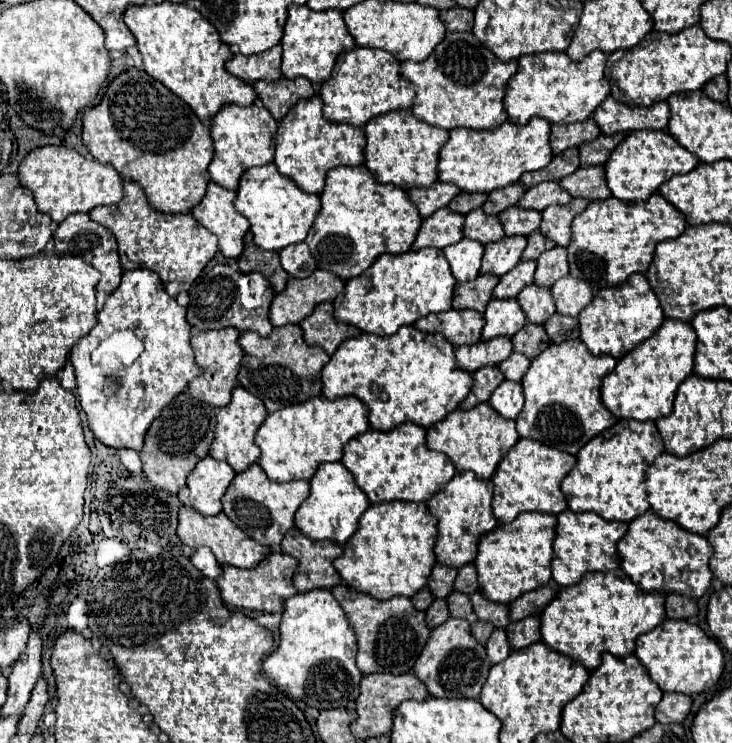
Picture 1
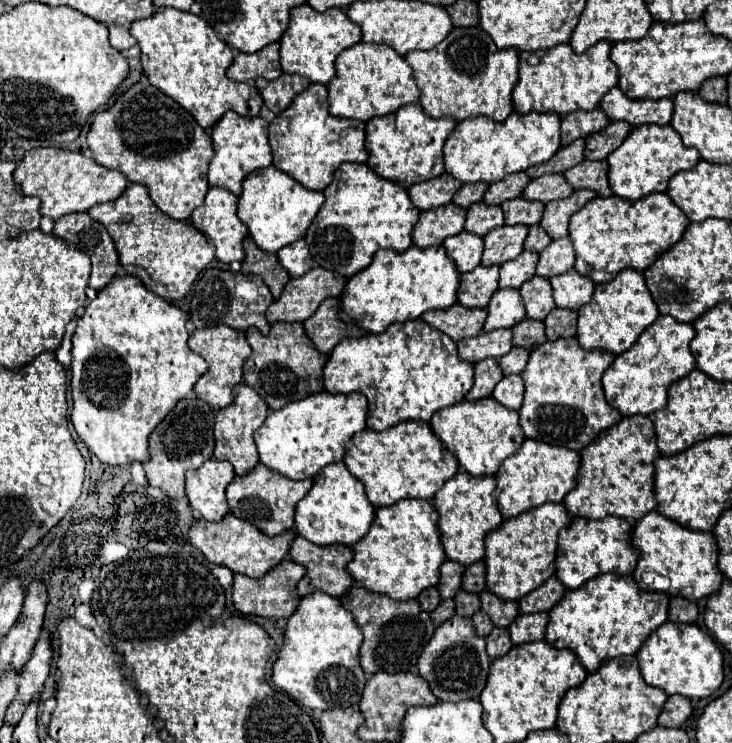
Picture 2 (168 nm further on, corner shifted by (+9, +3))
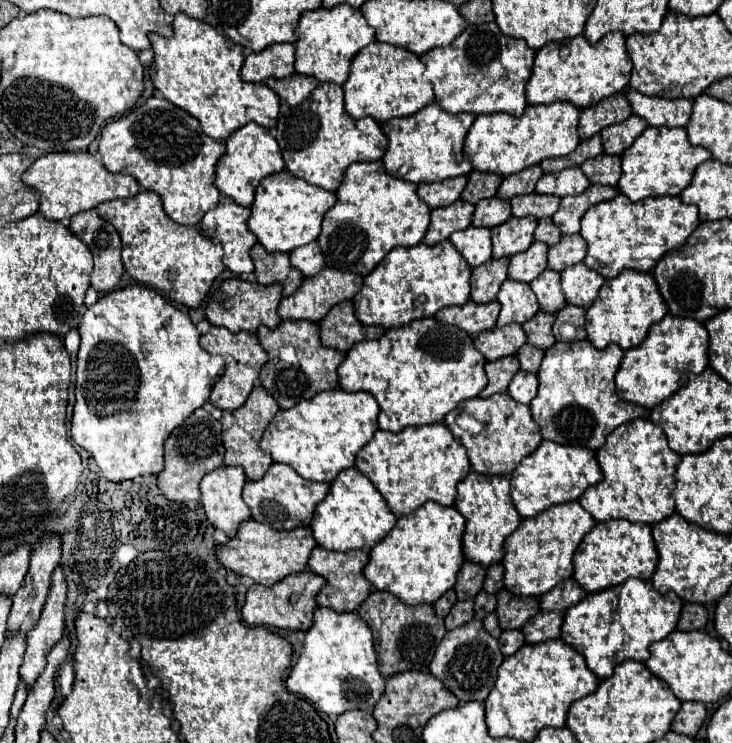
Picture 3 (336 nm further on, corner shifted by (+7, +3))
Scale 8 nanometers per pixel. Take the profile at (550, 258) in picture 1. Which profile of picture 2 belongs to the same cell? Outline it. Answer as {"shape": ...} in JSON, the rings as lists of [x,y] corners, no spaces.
{"shape":[[[569,237],[555,239],[541,251],[541,259],[537,263],[537,275],[553,277],[569,271],[575,265],[575,249]]]}

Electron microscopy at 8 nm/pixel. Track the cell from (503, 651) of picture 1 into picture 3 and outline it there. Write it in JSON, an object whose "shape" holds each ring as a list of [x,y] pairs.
{"shape":[[[503,631],[499,637],[499,647],[505,657],[513,655],[521,645],[525,645],[525,637],[521,631]]]}

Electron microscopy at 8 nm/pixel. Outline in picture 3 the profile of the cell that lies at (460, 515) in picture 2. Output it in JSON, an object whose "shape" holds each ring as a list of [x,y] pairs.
{"shape":[[[471,471],[457,485],[455,509],[465,517],[463,533],[463,555],[467,561],[489,567],[499,563],[503,557],[503,541],[519,527],[521,517],[515,513],[515,507],[509,499],[509,479],[499,475],[479,475]]]}

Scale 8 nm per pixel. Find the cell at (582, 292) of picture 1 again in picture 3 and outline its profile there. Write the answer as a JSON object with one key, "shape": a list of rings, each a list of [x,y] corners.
{"shape":[[[577,263],[561,271],[561,289],[567,303],[583,309],[587,309],[595,301],[603,281],[605,279],[599,273],[591,271],[585,263]]]}

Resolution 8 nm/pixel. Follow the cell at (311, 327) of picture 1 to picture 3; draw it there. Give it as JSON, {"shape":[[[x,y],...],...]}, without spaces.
{"shape":[[[343,301],[335,305],[319,321],[319,329],[321,329],[321,345],[339,349],[339,351],[349,351],[351,345],[363,339],[375,339],[383,335],[381,327],[363,327],[355,319],[351,301]]]}

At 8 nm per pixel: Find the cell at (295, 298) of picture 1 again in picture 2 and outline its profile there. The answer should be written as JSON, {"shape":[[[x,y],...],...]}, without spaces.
{"shape":[[[315,267],[303,277],[291,279],[285,285],[283,295],[267,309],[267,321],[307,321],[323,299],[339,297],[343,293],[345,281],[347,277],[341,277],[323,267]]]}

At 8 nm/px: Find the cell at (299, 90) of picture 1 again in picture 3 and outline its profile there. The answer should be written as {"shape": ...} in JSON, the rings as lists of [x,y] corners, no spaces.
{"shape":[[[293,73],[291,77],[285,77],[285,79],[271,79],[269,77],[267,85],[279,95],[281,105],[295,107],[309,97],[309,93],[319,85],[319,81],[315,81],[315,77],[309,77],[309,75]]]}

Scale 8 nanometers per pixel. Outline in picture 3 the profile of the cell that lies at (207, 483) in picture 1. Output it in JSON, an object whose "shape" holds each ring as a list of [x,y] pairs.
{"shape":[[[219,467],[207,473],[201,483],[201,505],[213,527],[225,531],[227,537],[237,533],[241,521],[249,519],[249,509],[241,499],[243,483],[247,481],[241,467]]]}

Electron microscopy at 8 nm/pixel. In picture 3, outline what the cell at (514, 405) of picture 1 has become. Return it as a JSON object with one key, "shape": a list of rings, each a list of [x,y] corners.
{"shape":[[[519,371],[513,379],[511,379],[511,383],[509,383],[509,389],[507,389],[507,393],[517,401],[517,403],[525,403],[525,405],[529,405],[529,401],[535,397],[535,393],[537,393],[537,377],[535,377],[535,373],[523,373],[523,371]]]}

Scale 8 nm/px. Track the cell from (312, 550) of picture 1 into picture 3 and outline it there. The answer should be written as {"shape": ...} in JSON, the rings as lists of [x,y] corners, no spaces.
{"shape":[[[315,547],[309,557],[309,569],[321,577],[325,577],[325,587],[317,593],[317,605],[331,607],[335,611],[357,611],[357,607],[365,601],[367,593],[371,593],[371,583],[363,577],[363,567],[369,561],[367,551],[327,551],[323,547]]]}

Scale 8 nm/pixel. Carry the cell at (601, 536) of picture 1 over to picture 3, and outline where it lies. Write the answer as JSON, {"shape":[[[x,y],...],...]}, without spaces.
{"shape":[[[625,519],[597,523],[583,537],[583,543],[573,557],[573,579],[587,593],[619,585],[629,577],[649,579],[651,569],[655,569],[655,545],[651,545],[651,527],[647,523],[631,523]]]}

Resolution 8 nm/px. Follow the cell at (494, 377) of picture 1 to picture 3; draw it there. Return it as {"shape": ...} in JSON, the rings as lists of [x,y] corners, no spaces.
{"shape":[[[515,355],[497,359],[497,361],[489,361],[485,363],[485,373],[487,373],[487,387],[479,393],[479,397],[491,397],[495,393],[505,393],[509,381],[513,379],[513,375],[519,371],[519,361],[515,361]]]}

